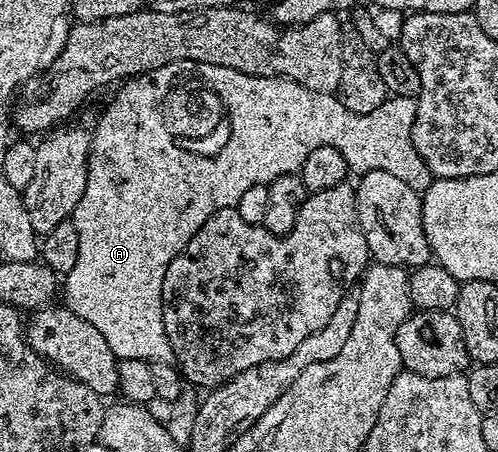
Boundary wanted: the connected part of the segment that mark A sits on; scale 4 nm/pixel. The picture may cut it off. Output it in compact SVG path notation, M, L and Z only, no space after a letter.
M209 64L197 65L196 72L203 80L228 80L228 96L224 96L224 100L228 100L228 108L232 108L232 120L236 120L236 132L232 132L232 144L228 144L228 148L224 148L224 156L216 156L216 160L196 160L196 156L184 156L184 152L176 152L176 148L172 148L172 140L168 140L168 136L164 136L164 128L160 128L160 116L156 116L157 101L160 100L164 88L168 87L168 84L139 84L135 78L123 81L124 101L118 108L118 118L104 118L98 121L96 129L93 127L90 132L92 145L88 151L86 186L82 190L82 198L78 202L78 206L72 211L70 217L74 222L74 230L78 230L78 262L74 262L74 270L70 270L68 275L63 277L62 300L64 296L63 303L66 307L74 314L78 314L78 318L86 318L86 322L90 322L90 326L94 326L94 330L98 330L98 334L102 334L102 338L106 338L106 346L110 346L117 361L146 360L151 365L173 363L170 338L166 338L166 326L162 322L162 278L166 278L166 270L170 266L170 262L174 262L174 258L188 245L190 238L194 238L196 231L215 212L223 208L235 208L238 198L242 198L243 192L250 190L250 186L269 185L279 176L285 176L291 172L299 173L302 162L306 162L306 157L312 151L318 150L318 146L334 146L334 150L338 150L338 154L342 154L342 158L346 158L348 167L353 173L363 174L370 170L386 170L386 174L395 174L397 178L402 178L402 182L406 182L406 186L410 186L421 194L431 186L434 179L432 172L418 154L412 141L416 102L411 95L396 96L396 94L392 94L382 102L382 106L378 106L378 110L370 110L370 114L354 114L354 110L350 110L340 101L339 95L310 90L298 82L287 80L281 76L251 76L242 74L238 70L230 70L226 66L210 66Z

